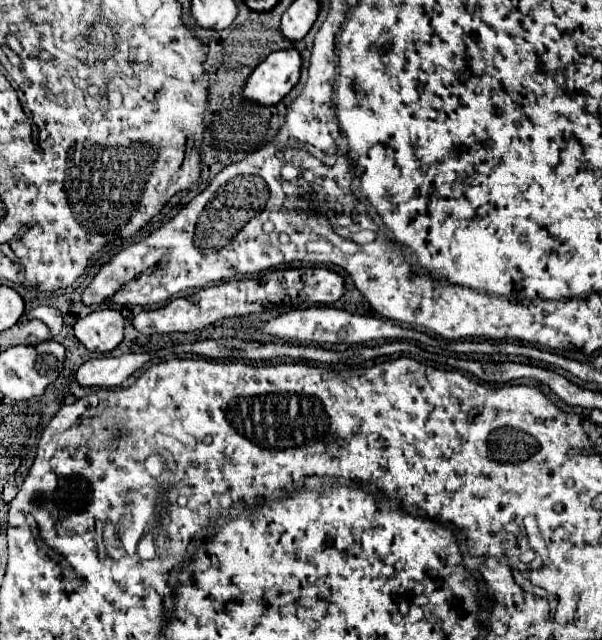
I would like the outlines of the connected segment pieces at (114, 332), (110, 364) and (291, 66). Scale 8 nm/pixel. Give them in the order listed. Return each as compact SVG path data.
M115 309L95 311L75 323L75 337L97 353L109 353L123 341L125 319Z
M125 353L121 357L91 359L79 367L77 381L83 387L117 387L155 357L157 353Z
M297 49L275 51L263 61L245 85L245 97L259 105L279 103L301 77L301 55Z

